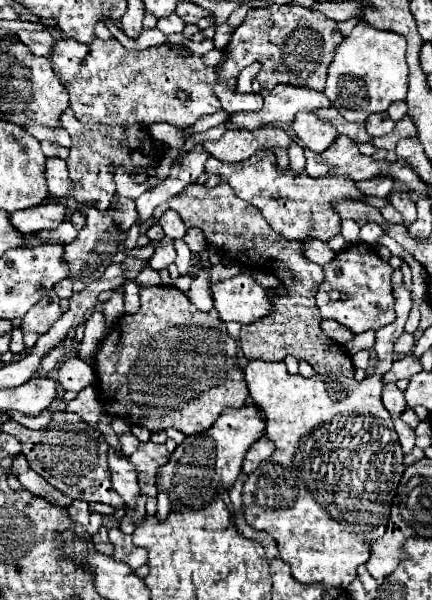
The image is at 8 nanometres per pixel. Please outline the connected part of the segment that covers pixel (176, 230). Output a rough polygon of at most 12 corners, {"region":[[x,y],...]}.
{"region":[[175,210],[159,218],[165,236],[183,238],[187,228]]}

